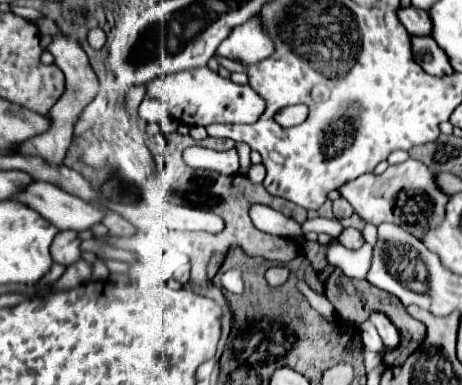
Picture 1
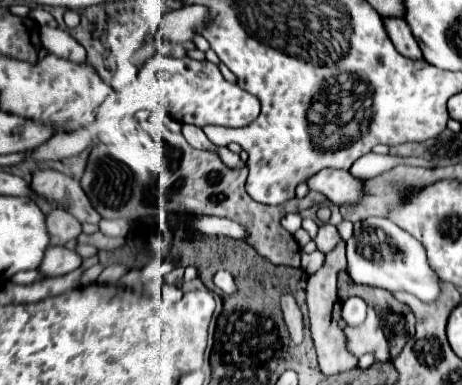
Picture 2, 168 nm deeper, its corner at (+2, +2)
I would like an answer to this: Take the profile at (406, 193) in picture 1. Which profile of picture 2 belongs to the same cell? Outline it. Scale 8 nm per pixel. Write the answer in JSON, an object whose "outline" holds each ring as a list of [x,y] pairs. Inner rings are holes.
{"outline":[[[322,169],[314,173],[306,181],[306,185],[312,191],[326,195],[332,203],[344,205],[350,201],[358,201],[358,197],[362,197],[362,189],[358,189],[358,181],[360,179],[356,179],[344,169]]]}

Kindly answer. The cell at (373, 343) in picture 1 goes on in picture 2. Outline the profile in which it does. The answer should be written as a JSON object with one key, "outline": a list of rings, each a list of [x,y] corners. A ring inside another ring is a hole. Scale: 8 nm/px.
{"outline":[[[348,297],[342,301],[342,319],[348,325],[358,325],[366,317],[366,303],[360,297]]]}

